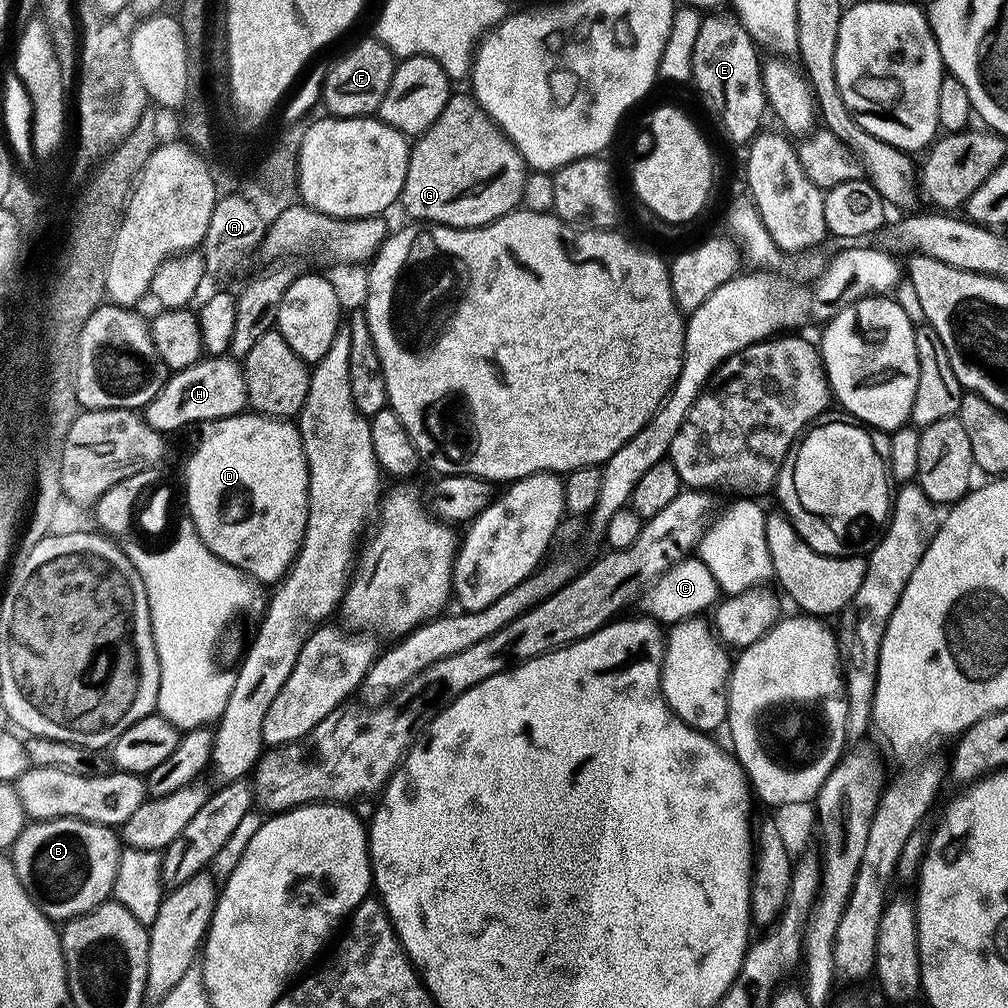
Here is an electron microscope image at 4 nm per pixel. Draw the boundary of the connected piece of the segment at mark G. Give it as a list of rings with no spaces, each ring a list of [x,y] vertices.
[[[453,94],[449,96],[446,106],[442,110],[442,114],[438,114],[438,118],[429,128],[420,136],[415,137],[414,143],[411,145],[408,153],[408,165],[406,166],[406,182],[400,191],[399,207],[404,207],[404,212],[408,216],[413,216],[416,220],[429,220],[428,224],[432,226],[443,226],[446,228],[485,228],[488,224],[494,223],[498,218],[502,218],[506,214],[517,211],[521,207],[523,198],[523,184],[526,182],[529,169],[526,167],[522,154],[514,147],[512,141],[501,132],[500,127],[492,121],[491,118],[480,107],[480,103],[476,101],[475,96],[465,94]]]

